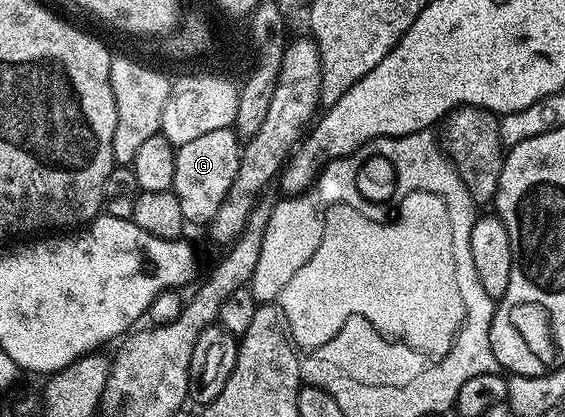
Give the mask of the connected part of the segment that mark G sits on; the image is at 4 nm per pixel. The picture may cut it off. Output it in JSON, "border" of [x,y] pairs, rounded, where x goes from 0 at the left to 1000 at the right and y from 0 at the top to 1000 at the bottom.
{"border":[[[412,307],[389,314],[368,314],[368,324],[354,324],[340,333],[340,343],[326,343],[312,357],[312,420],[304,460],[319,477],[319,506],[326,506],[331,535],[343,530],[363,542],[389,506],[389,487],[404,468],[404,448],[411,448],[411,429],[418,429],[418,410],[428,388],[428,348]]]}

